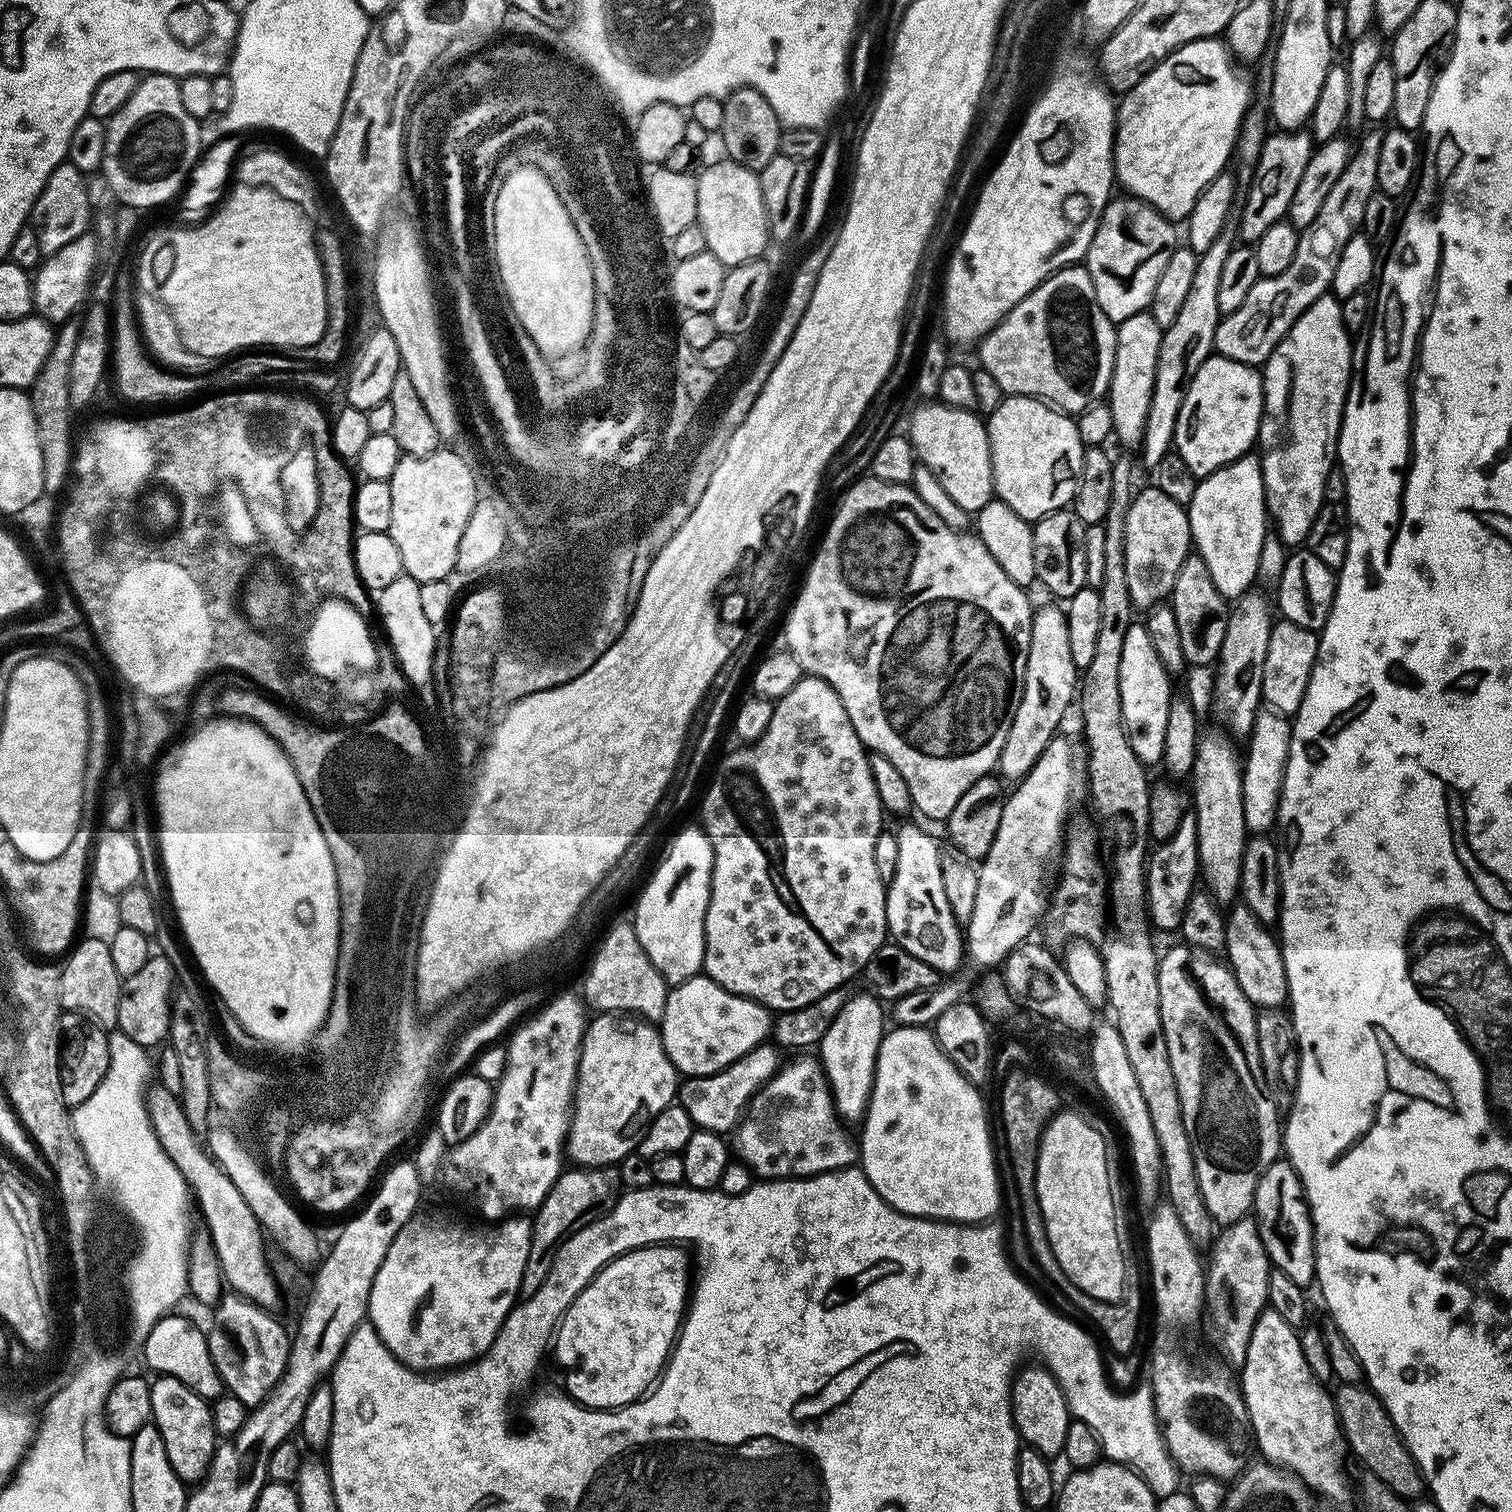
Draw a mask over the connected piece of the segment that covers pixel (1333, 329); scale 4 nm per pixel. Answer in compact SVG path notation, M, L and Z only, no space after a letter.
M1325 294L1296 319L1295 326L1262 365L1264 416L1260 419L1258 455L1264 475L1264 502L1268 505L1275 535L1285 546L1300 546L1307 541L1310 526L1314 526L1318 510L1326 503L1326 478L1338 460L1336 441L1340 438L1344 401L1348 398L1348 385L1354 371L1354 352L1352 356L1352 344L1348 339L1350 333L1344 324L1341 301Z

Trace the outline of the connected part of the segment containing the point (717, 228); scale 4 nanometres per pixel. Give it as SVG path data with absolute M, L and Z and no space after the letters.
M721 158L717 164L711 164L696 176L696 219L702 226L702 234L706 234L708 251L714 253L726 266L745 264L748 260L763 257L764 247L770 244L770 233L759 175L753 169L727 158Z

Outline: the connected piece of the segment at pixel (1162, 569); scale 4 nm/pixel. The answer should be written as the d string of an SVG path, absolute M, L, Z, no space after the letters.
M1155 486L1141 492L1139 489L1133 495L1130 510L1126 510L1124 535L1126 586L1130 586L1133 609L1151 610L1171 597L1174 582L1178 582L1178 570L1182 570L1193 548L1187 507L1174 502L1174 498L1162 494L1162 490Z

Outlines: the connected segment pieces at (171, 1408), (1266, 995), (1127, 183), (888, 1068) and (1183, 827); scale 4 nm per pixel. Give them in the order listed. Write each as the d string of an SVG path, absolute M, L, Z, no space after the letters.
M161 1375L156 1380L150 1386L152 1420L162 1434L167 1460L185 1483L199 1481L207 1472L218 1447L218 1433L213 1426L211 1407L176 1377Z
M1243 902L1237 903L1232 910L1232 913L1227 913L1224 922L1226 942L1223 955L1238 986L1242 986L1242 994L1246 994L1246 998L1257 1009L1284 1008L1288 1004L1288 983L1277 937L1268 933L1271 931Z
M1209 38L1206 40L1195 40L1171 52L1162 63L1154 65L1129 92L1123 93L1122 99L1119 101L1116 109L1114 166L1116 167L1115 183L1119 187L1121 184L1124 187L1121 189L1127 195L1137 196L1138 199L1146 201L1147 204L1158 209L1167 220L1173 222L1187 221L1188 216L1194 210L1194 202L1198 202L1202 190L1206 190L1206 186L1210 186L1210 182L1219 172L1223 172L1229 167L1228 159L1230 161L1233 159L1236 150L1236 139L1240 137L1240 127L1244 121L1244 115L1248 113L1249 108L1254 103L1253 81L1251 79L1248 81L1236 67L1238 67L1237 61L1234 59L1232 52L1228 49L1228 45L1223 39Z
M893 1027L891 1030L885 1031L884 1040L880 1044L880 1049L876 1055L876 1077L874 1078L874 1086L872 1087L872 1096L868 1099L868 1111L864 1113L860 1136L858 1135L858 1160L862 1165L866 1178L874 1186L874 1190L878 1190L878 1194L892 1208L897 1208L902 1214L907 1216L923 1216L925 1220L946 1220L953 1224L983 1224L993 1219L992 1215L1000 1208L1000 1180L996 1177L996 1160L992 1157L992 1136L988 1133L988 1116L984 1113L984 1100L980 1097L981 1089L973 1084L971 1080L966 1079L961 1072L954 1066L954 1062L950 1062L950 1058L940 1048L940 1044L936 1041L935 1035L927 1027L923 1028L901 1028Z
M1186 812L1182 815L1181 824L1171 840L1157 845L1153 854L1149 855L1146 864L1145 877L1145 901L1146 911L1149 915L1151 925L1160 930L1177 931L1185 914L1185 908L1189 904L1189 898L1195 891L1194 882L1199 877L1199 856L1197 854L1197 822L1195 813Z

